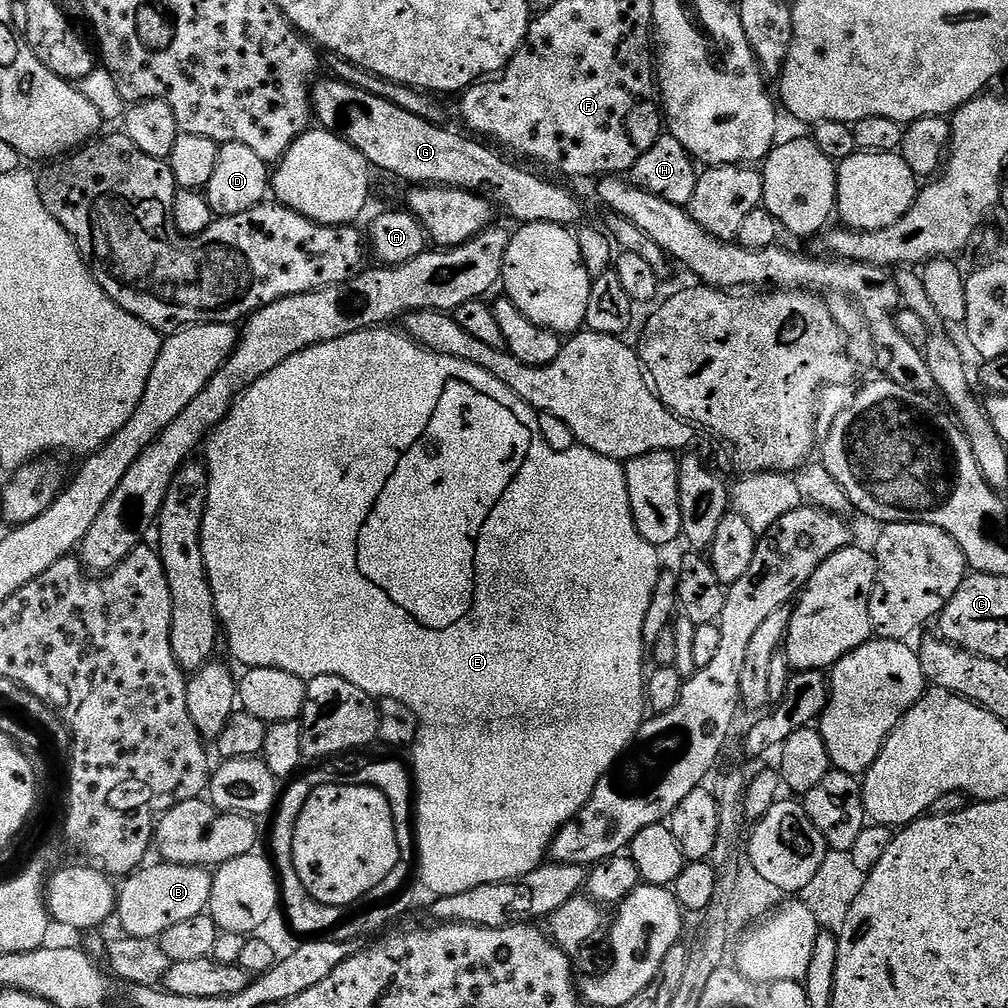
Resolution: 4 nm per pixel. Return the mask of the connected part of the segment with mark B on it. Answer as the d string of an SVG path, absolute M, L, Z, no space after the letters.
M156 862L153 868L148 867L141 867L119 885L115 915L118 920L120 916L120 924L124 927L123 935L156 940L163 932L170 930L170 926L178 926L178 922L186 922L189 918L205 915L210 902L213 877L213 873L207 867L199 864L169 864L167 862Z

